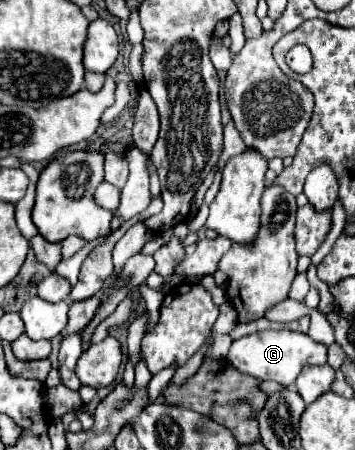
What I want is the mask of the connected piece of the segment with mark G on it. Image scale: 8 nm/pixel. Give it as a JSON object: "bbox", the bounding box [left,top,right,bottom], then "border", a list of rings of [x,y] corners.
{"bbox":[226,330,326,386],"border":[[[266,330],[266,332],[258,332],[258,334],[244,336],[240,340],[234,340],[226,360],[232,366],[236,366],[240,372],[250,374],[254,378],[274,380],[274,382],[280,382],[282,386],[292,386],[302,366],[326,364],[326,346],[314,342],[308,334],[302,334],[302,332]]]}

